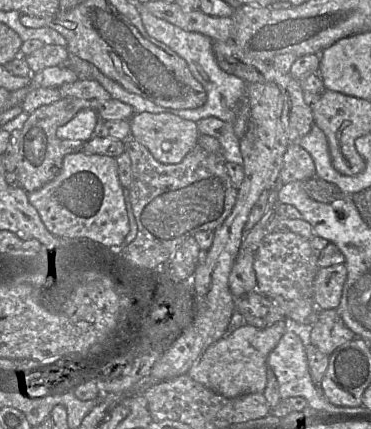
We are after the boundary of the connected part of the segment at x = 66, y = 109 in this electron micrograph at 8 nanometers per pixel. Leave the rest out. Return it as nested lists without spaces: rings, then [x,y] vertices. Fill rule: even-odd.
[[[64,97],[48,105],[40,106],[31,112],[20,130],[19,152],[16,174],[23,188],[31,193],[52,181],[61,171],[63,158],[70,153],[83,150],[85,141],[63,140],[57,137],[58,127],[68,123],[78,111],[85,108],[97,108],[97,99]]]

